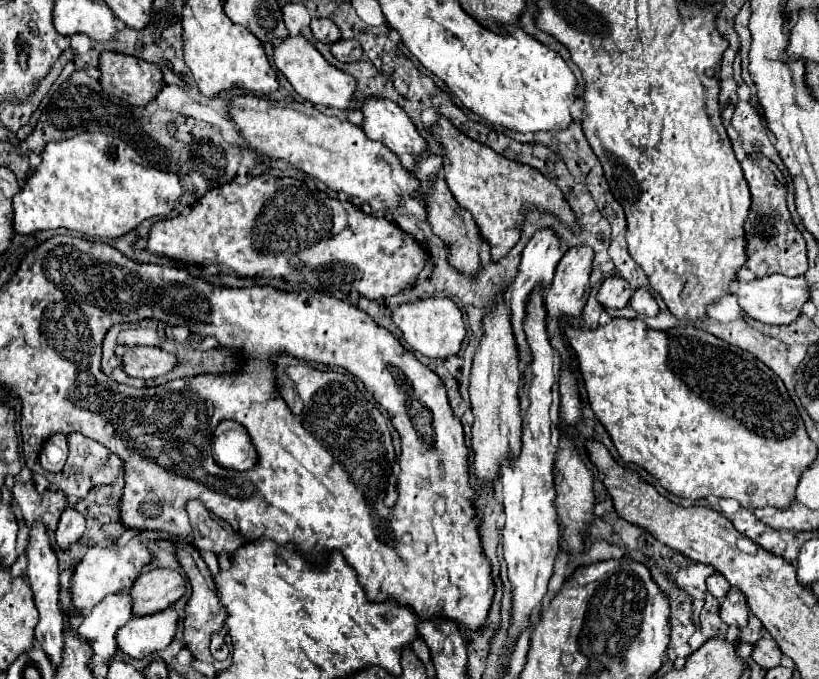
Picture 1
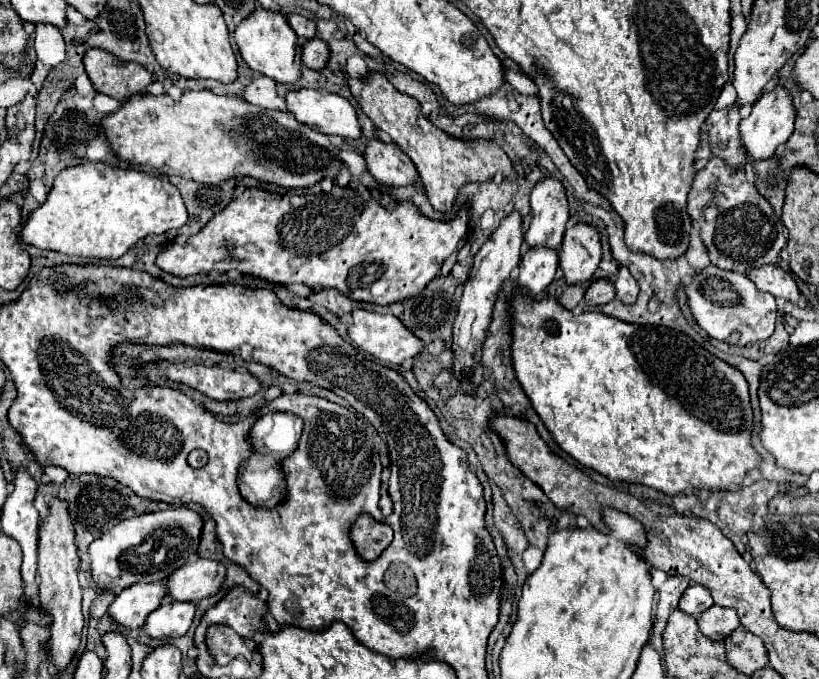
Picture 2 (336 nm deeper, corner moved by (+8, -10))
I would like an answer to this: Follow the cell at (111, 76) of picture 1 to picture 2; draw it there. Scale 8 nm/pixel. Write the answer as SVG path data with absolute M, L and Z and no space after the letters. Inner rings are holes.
M89 48L83 62L93 88L117 100L127 100L131 94L143 94L153 82L153 74L137 62L121 62L101 48Z

